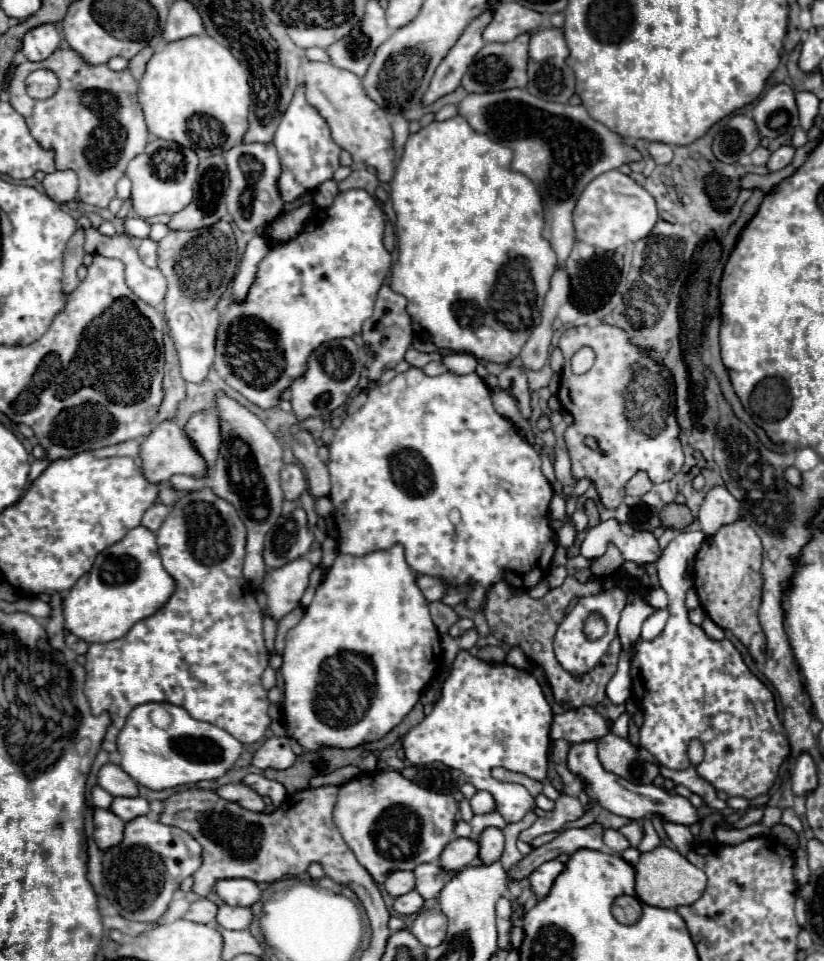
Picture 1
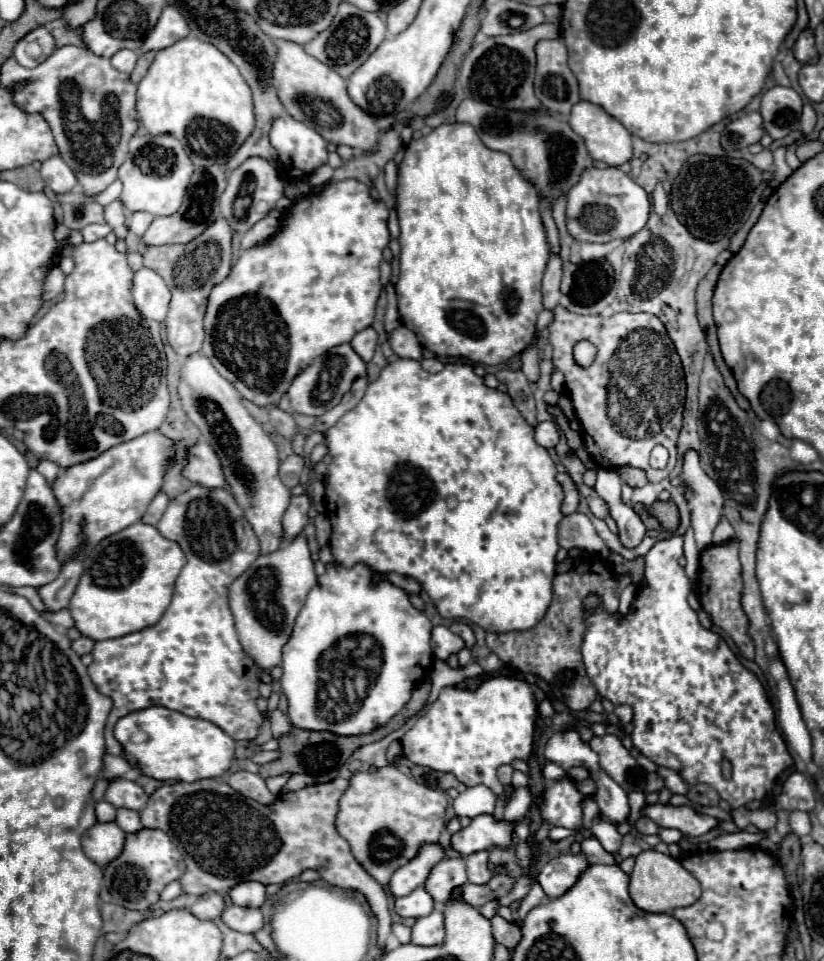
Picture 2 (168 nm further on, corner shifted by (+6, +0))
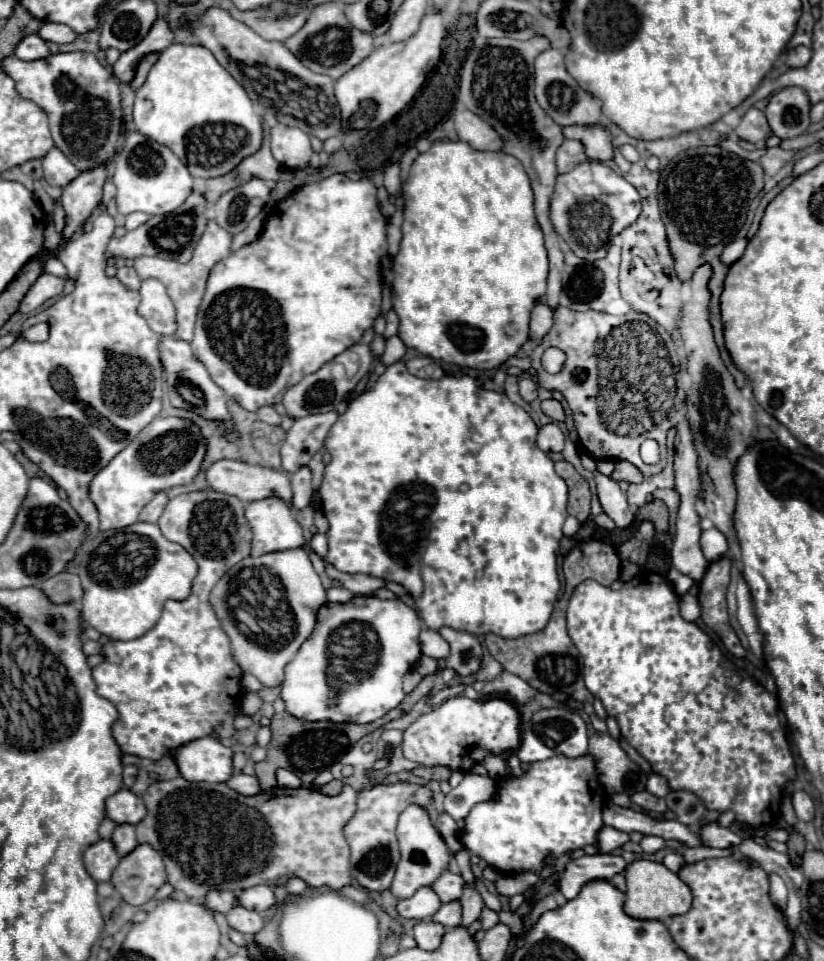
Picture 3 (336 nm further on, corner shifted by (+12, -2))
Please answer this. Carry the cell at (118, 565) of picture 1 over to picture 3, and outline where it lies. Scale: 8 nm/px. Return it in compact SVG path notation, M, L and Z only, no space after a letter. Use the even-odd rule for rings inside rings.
M137 522L121 530L99 532L77 566L81 578L81 618L111 640L133 640L151 630L165 600L185 600L197 574L197 562L179 544L169 542L157 524Z

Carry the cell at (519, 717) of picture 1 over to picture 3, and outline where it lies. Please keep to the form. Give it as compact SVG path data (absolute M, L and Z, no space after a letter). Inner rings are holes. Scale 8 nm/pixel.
M455 696L419 716L403 732L403 756L419 766L445 766L453 772L471 772L487 756L505 756L519 748L519 712L507 698L469 700Z

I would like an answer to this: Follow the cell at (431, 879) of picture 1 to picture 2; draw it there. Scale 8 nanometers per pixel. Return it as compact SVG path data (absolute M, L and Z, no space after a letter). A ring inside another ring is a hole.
M445 858L431 870L425 882L425 890L433 896L435 902L447 902L453 890L463 886L465 882L467 882L465 860L463 858Z

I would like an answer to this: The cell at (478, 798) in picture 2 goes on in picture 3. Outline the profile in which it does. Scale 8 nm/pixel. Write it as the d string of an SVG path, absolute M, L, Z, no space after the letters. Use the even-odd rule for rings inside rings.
M467 772L463 782L445 796L445 812L455 820L463 820L475 804L491 800L493 792L495 792L493 778Z

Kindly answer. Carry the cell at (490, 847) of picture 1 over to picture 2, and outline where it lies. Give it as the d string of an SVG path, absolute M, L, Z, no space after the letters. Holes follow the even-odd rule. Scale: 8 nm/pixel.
M487 850L467 856L465 864L467 864L467 876L469 876L471 884L487 884L487 880L491 880L493 872L491 872L491 868L487 868L489 866Z

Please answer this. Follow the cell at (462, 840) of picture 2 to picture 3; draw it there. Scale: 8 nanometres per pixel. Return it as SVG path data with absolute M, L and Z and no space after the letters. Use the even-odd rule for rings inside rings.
M557 756L533 762L523 778L507 776L493 800L477 804L469 812L461 844L503 874L539 872L547 854L561 856L597 840L605 802L607 794L599 784L591 756L573 760Z

